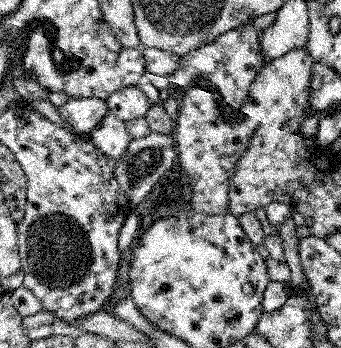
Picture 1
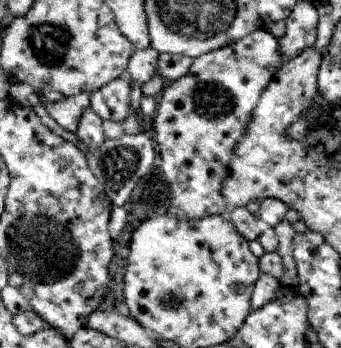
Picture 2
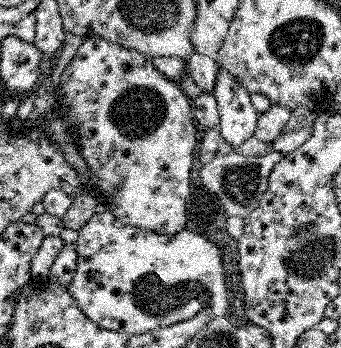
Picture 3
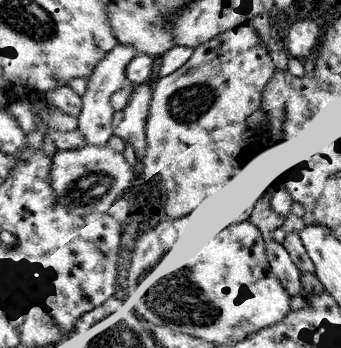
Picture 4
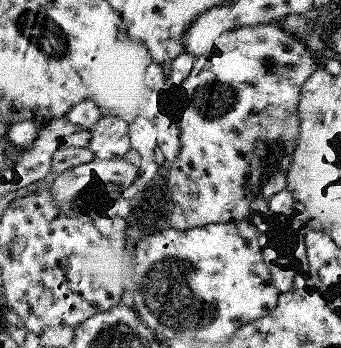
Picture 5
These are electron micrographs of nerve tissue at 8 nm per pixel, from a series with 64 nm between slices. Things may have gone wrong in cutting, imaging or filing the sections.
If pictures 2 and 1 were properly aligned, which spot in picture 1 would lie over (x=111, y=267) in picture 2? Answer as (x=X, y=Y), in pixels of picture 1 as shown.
(x=119, y=271)

